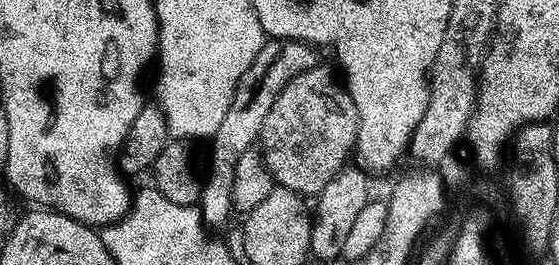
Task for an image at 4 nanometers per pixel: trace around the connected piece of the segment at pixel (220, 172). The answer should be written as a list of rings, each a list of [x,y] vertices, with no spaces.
[[[270,38],[256,52],[256,60],[248,64],[248,72],[240,76],[236,84],[236,92],[232,96],[232,104],[228,104],[228,112],[220,128],[216,128],[213,138],[209,139],[210,163],[204,166],[202,178],[202,196],[200,209],[202,219],[207,227],[222,226],[229,220],[234,210],[232,204],[232,176],[236,174],[236,160],[244,156],[259,139],[262,124],[268,112],[272,112],[272,104],[276,104],[276,96],[284,92],[284,88],[300,72],[308,72],[319,65],[319,51],[307,42],[297,42],[291,38]]]

